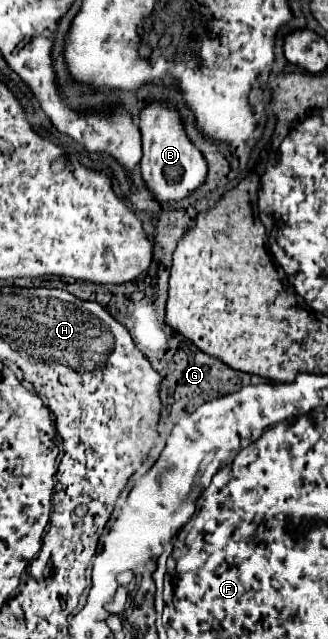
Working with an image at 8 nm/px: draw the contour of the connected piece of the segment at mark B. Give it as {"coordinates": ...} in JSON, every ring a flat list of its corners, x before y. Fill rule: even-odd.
{"coordinates":[[165,101,147,103,139,113,139,129,141,129,141,143,143,143,141,173,147,187,155,193,157,201,183,199,205,181,207,163,201,151,185,135,181,115,175,107,171,107]]}

